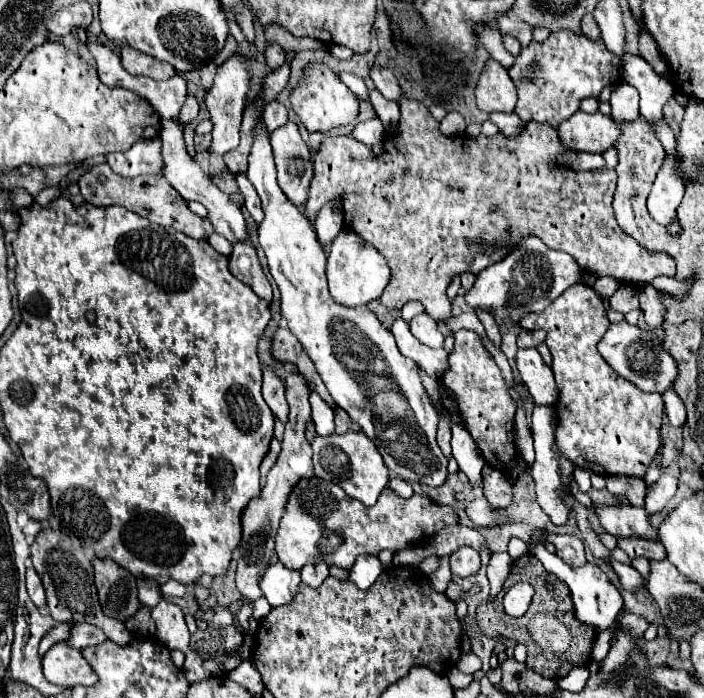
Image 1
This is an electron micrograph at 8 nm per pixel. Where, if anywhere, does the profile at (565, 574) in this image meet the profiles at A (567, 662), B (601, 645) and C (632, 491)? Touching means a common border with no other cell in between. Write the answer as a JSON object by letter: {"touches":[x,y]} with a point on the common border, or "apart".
{"A":{"touches":[567,588]},"B":{"touches":[605,629]},"C":"apart"}

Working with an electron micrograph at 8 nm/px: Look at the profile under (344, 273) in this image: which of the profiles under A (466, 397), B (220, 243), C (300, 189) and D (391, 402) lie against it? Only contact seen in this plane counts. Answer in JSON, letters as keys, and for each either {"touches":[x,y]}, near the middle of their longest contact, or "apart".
{"A":"apart","B":"apart","C":"apart","D":{"touches":[330,292]}}

